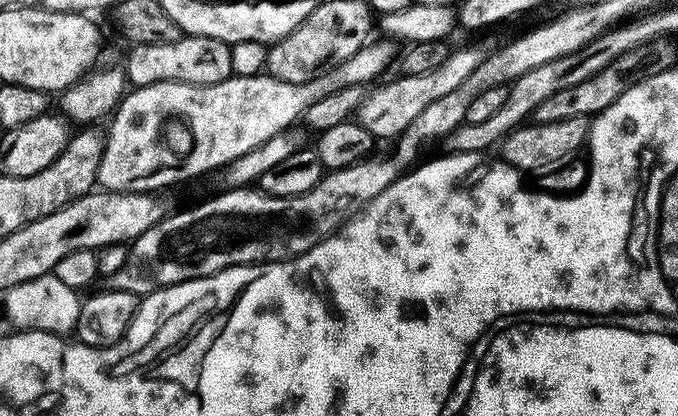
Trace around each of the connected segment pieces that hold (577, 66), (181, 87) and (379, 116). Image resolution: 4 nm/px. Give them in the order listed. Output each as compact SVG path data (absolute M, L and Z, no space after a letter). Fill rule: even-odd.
M594 40L574 54L562 54L562 58L554 58L554 62L546 62L543 66L538 66L535 70L529 70L526 74L516 77L508 88L506 103L491 118L486 118L486 122L474 122L473 124L465 122L452 132L451 151L484 154L489 151L488 147L491 144L499 145L514 128L523 125L531 117L533 110L542 102L546 102L546 98L558 94L558 90L566 90L570 86L578 86L578 82L586 82L586 78L592 75L590 75L590 70L586 70L584 64L592 56L596 56Z
M261 74L259 76L231 76L229 80L223 80L217 84L180 84L176 80L167 80L157 84L147 84L145 88L133 87L120 101L114 115L111 117L108 132L104 142L104 152L98 162L96 182L103 191L106 192L154 192L157 190L168 190L171 184L180 184L183 180L192 180L195 176L200 176L203 172L212 172L215 168L231 165L233 160L254 150L254 146L262 146L266 138L270 138L275 132L287 130L297 123L296 120L305 115L308 109L304 100L312 100L312 88L307 88L305 84L291 84L276 80L273 76Z
M468 44L457 52L456 49L449 51L446 62L442 62L438 70L426 70L426 74L413 76L401 75L402 78L376 89L361 102L358 122L381 141L399 138L406 130L406 126L410 126L410 122L414 122L414 118L418 118L418 114L422 114L422 110L430 106L430 102L438 102L438 98L451 94L458 86L462 86L462 82L466 82L466 78L470 78L470 74L474 74L474 70L482 66L485 55L485 49L480 49L476 44Z

